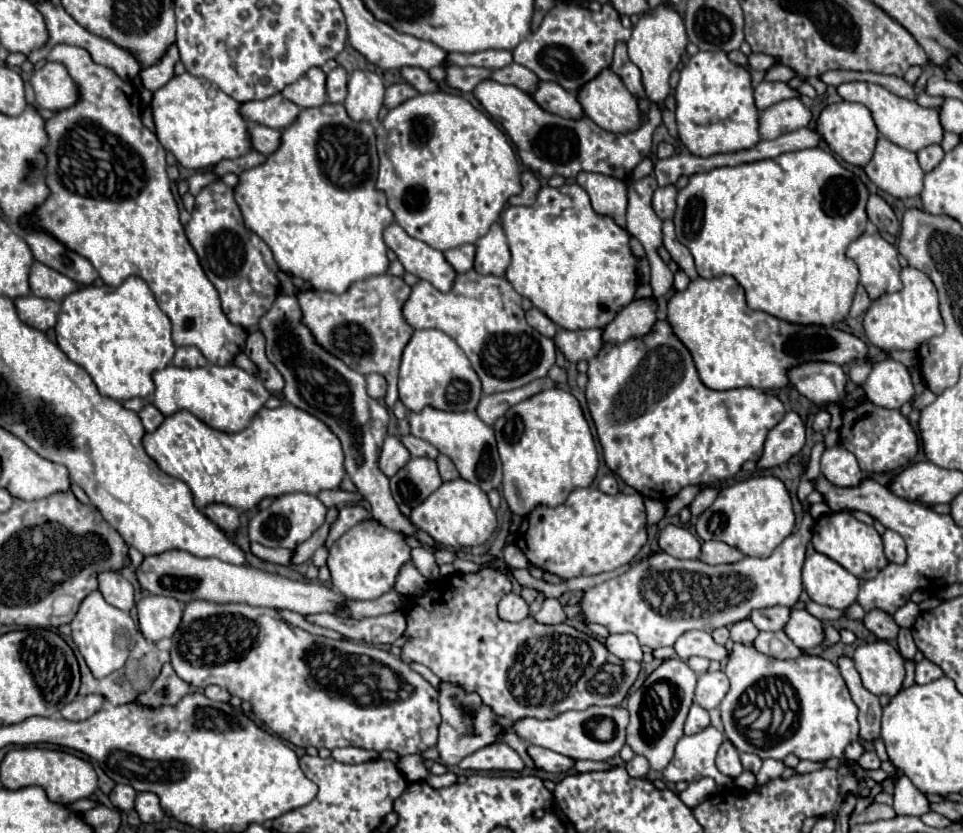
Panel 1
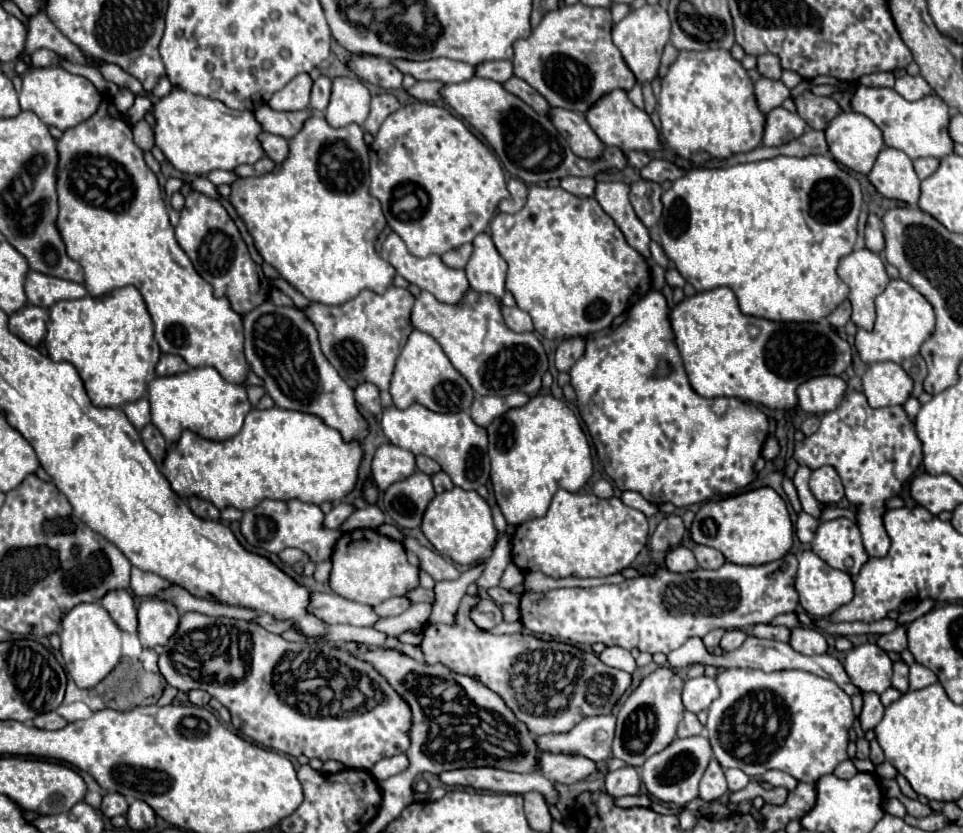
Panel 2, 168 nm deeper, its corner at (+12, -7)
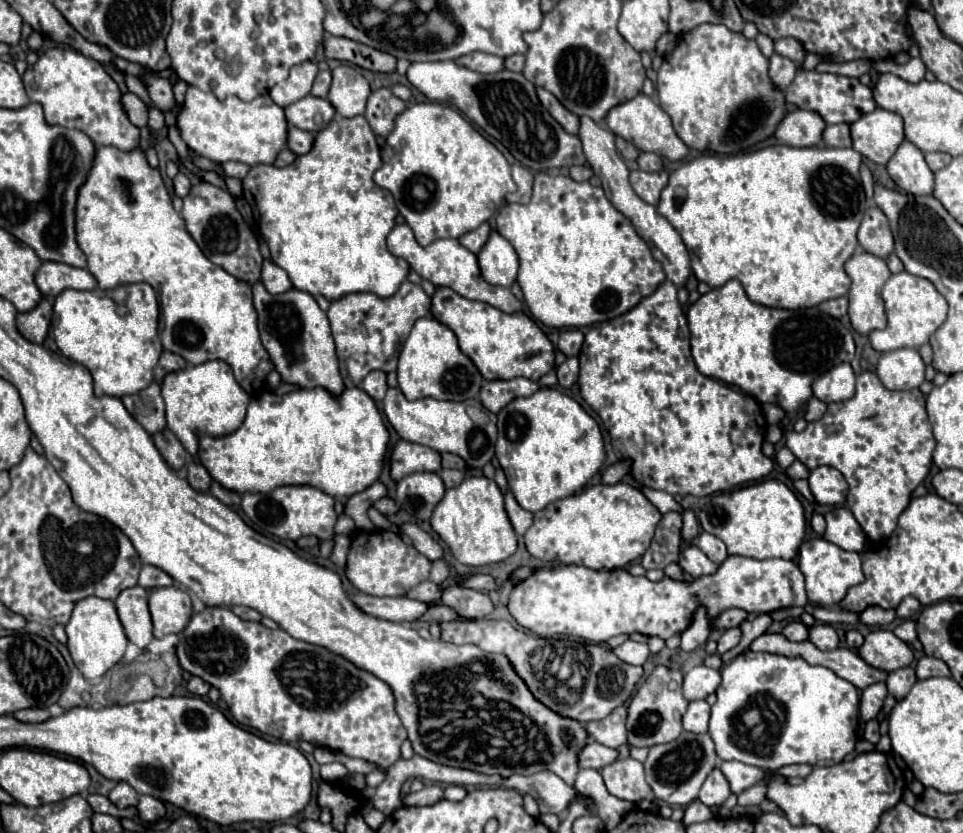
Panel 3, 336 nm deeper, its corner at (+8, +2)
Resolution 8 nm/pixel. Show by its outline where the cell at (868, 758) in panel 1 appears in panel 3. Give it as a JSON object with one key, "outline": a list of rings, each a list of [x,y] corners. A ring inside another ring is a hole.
{"outline":[[[870,719],[870,721],[866,723],[864,739],[870,741],[870,743],[874,743],[874,745],[880,741],[880,731],[878,731],[878,721],[876,721],[876,719]]]}

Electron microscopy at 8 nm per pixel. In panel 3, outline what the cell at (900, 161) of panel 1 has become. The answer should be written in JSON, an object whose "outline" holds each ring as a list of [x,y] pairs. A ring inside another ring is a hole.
{"outline":[[[904,141],[888,161],[888,173],[906,193],[930,195],[934,189],[934,173],[926,165],[924,153],[910,141]]]}

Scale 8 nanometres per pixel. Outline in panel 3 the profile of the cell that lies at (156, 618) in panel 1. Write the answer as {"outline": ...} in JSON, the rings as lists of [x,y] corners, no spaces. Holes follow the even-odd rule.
{"outline":[[[178,585],[154,589],[148,598],[148,606],[156,637],[184,631],[192,617],[190,595]]]}

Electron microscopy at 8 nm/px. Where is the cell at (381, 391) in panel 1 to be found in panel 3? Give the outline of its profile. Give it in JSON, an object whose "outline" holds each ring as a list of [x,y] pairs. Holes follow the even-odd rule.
{"outline":[[[372,371],[364,377],[362,381],[362,389],[374,399],[374,401],[382,401],[386,395],[386,373],[384,371]]]}

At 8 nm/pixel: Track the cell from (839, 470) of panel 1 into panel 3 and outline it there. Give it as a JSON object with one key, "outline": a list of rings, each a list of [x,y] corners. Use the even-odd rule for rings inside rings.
{"outline":[[[816,467],[814,471],[810,471],[808,477],[810,483],[810,491],[814,495],[814,499],[820,505],[842,505],[846,501],[846,493],[848,493],[848,483],[842,477],[842,473],[834,467]]]}

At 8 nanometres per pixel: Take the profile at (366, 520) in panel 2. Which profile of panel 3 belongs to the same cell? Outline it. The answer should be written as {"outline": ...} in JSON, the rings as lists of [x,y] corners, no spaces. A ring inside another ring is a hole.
{"outline":[[[384,497],[384,499],[376,501],[374,507],[376,507],[382,515],[394,515],[394,513],[398,513],[398,509],[400,509],[400,507],[396,505],[396,501],[390,499],[390,497]]]}

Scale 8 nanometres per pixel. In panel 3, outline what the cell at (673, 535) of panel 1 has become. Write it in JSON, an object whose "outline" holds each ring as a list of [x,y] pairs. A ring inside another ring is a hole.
{"outline":[[[688,545],[682,555],[680,555],[680,561],[682,569],[692,575],[692,577],[704,577],[704,575],[712,575],[718,571],[718,565],[714,561],[710,561],[698,547],[694,545]]]}

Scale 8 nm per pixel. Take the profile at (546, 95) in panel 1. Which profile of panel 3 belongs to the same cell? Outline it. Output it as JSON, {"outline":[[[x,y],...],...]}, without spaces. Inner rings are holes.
{"outline":[[[580,117],[580,141],[584,145],[584,155],[588,165],[592,167],[594,175],[600,177],[602,181],[602,189],[608,197],[608,201],[624,215],[630,219],[630,223],[634,225],[636,233],[644,239],[644,243],[648,245],[648,249],[652,251],[654,259],[662,263],[666,279],[670,279],[676,287],[684,287],[692,269],[690,269],[690,255],[688,249],[684,249],[684,243],[680,241],[680,235],[676,233],[676,229],[672,229],[672,225],[668,225],[668,221],[664,221],[664,217],[660,217],[656,213],[656,209],[648,203],[644,203],[640,197],[636,197],[636,193],[630,187],[628,181],[628,169],[624,165],[624,161],[620,159],[616,145],[614,145],[614,135],[610,129],[594,123],[590,117]]]}

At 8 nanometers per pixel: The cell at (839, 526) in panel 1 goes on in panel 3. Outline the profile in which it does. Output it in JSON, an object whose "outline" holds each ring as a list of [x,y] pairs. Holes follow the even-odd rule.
{"outline":[[[834,507],[826,515],[826,541],[832,541],[834,545],[840,545],[844,551],[864,551],[868,537],[854,519],[852,511],[848,507]]]}

